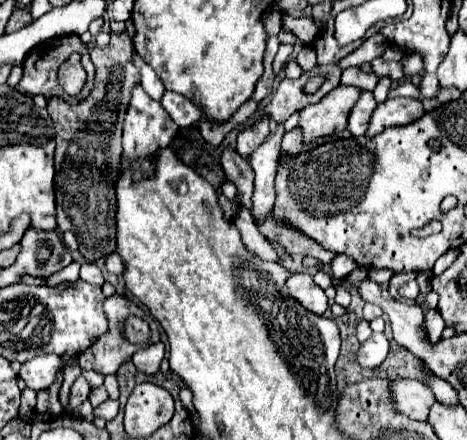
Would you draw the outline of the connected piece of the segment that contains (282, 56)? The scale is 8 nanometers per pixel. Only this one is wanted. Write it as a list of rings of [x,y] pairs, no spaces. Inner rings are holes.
[[[281,44],[281,46],[279,46],[279,52],[277,52],[275,60],[273,60],[273,72],[275,72],[275,74],[279,74],[279,72],[285,68],[291,52],[293,52],[293,46],[287,46],[287,44]]]

